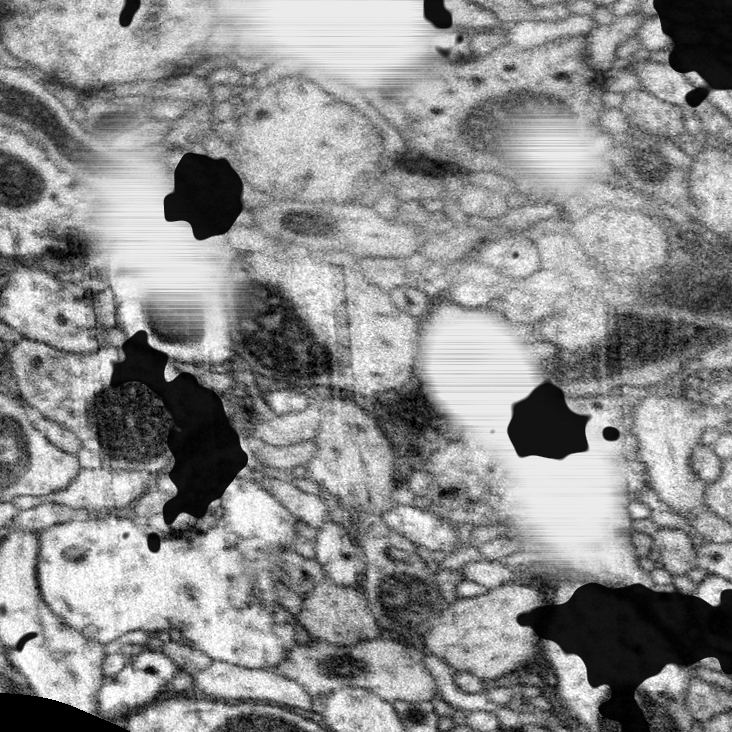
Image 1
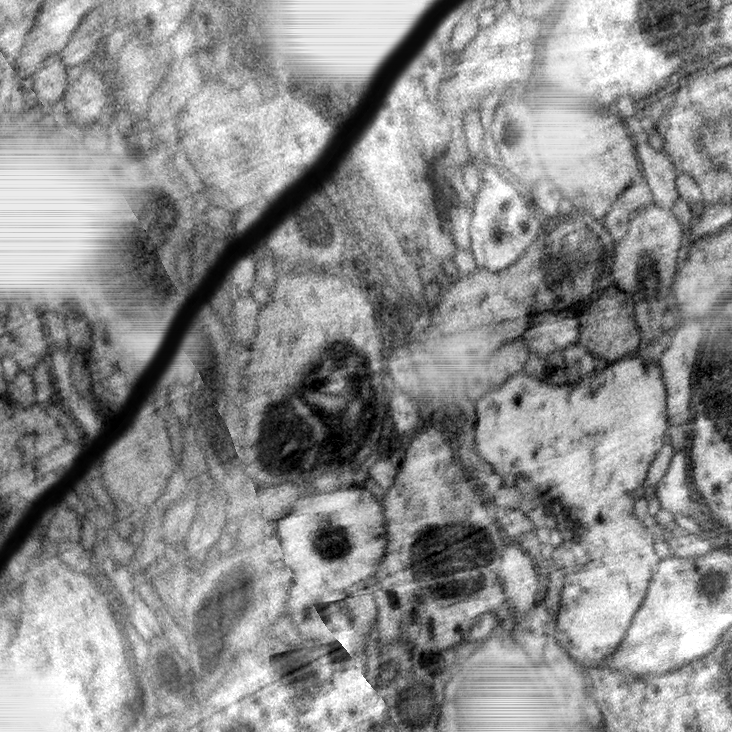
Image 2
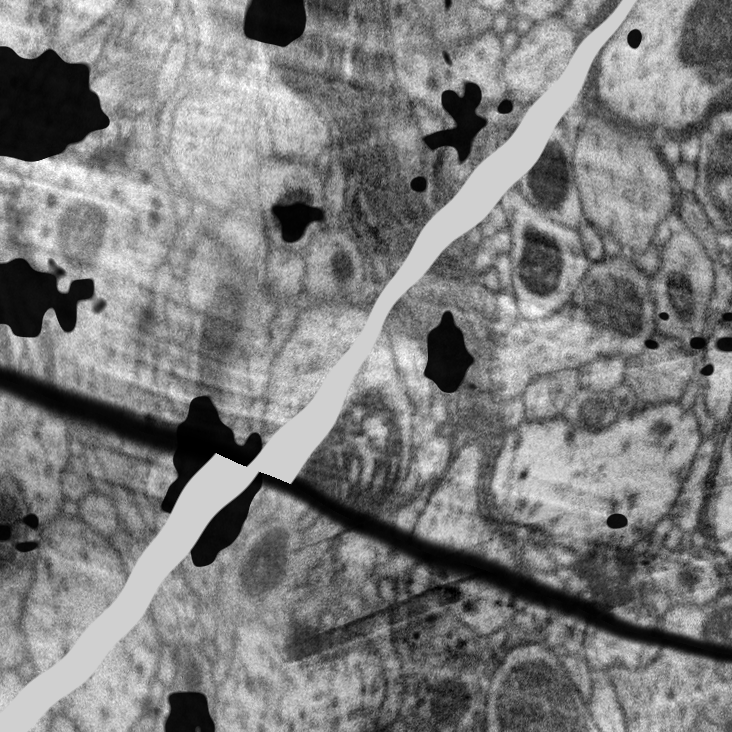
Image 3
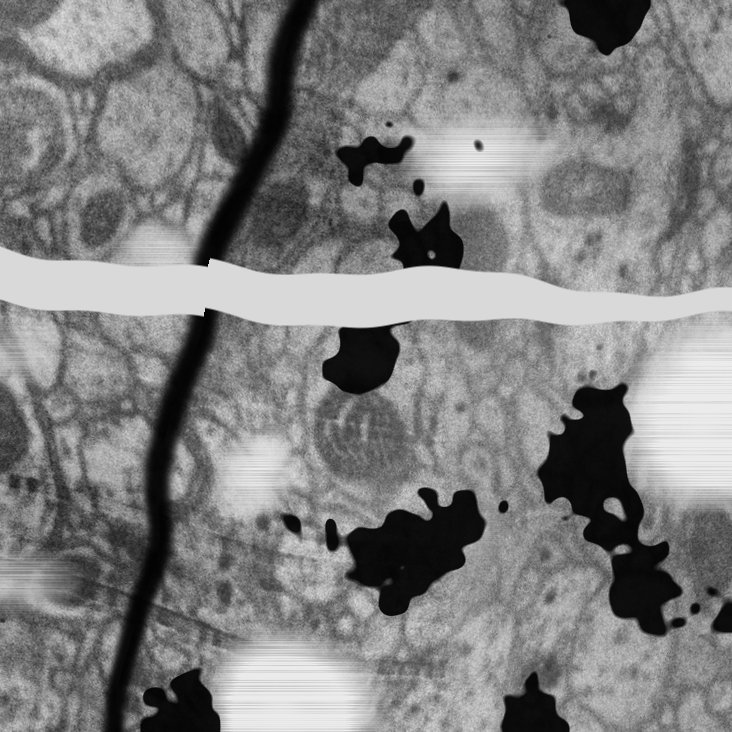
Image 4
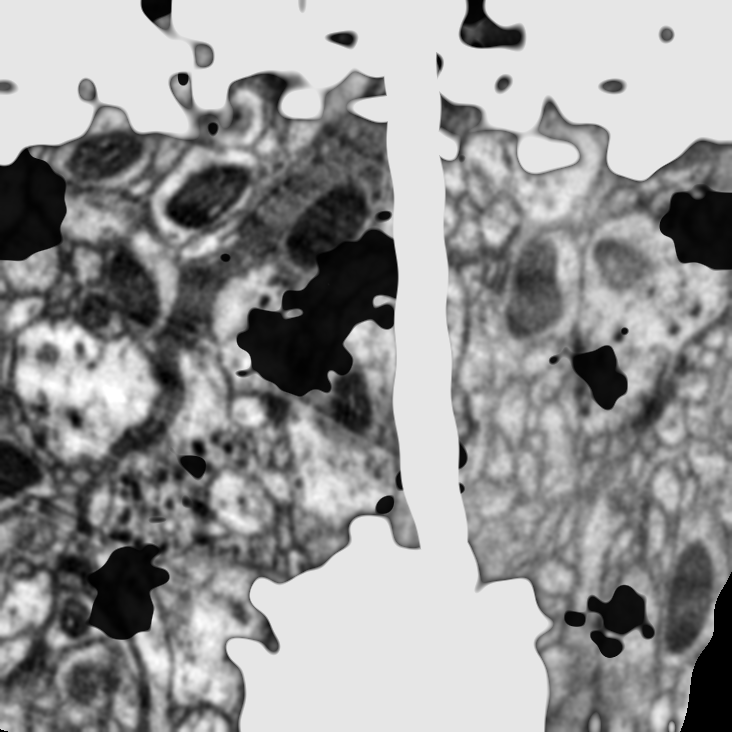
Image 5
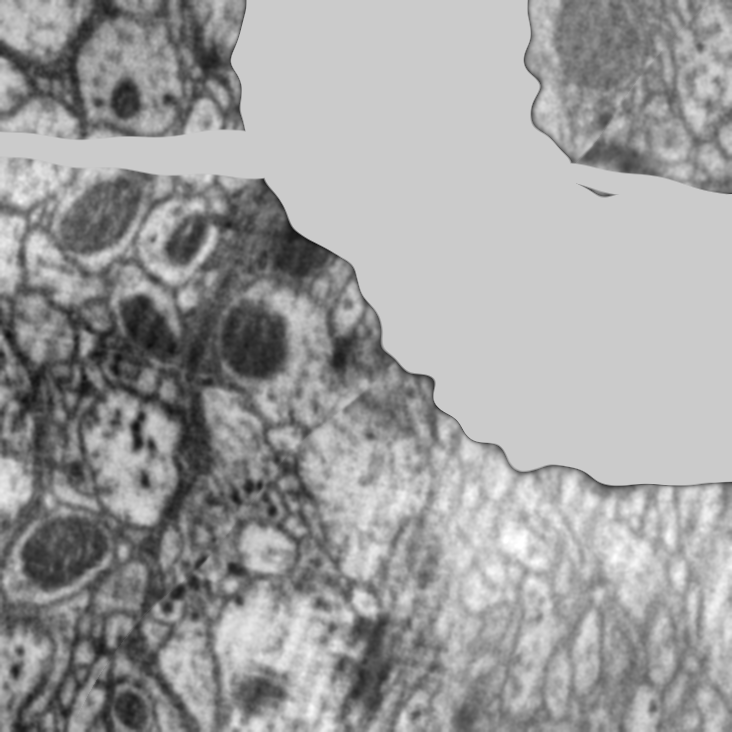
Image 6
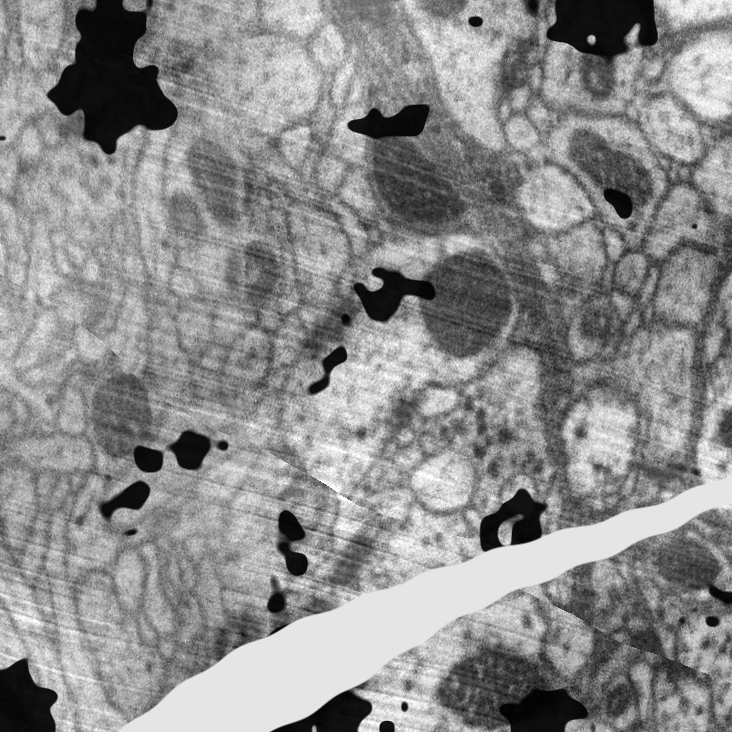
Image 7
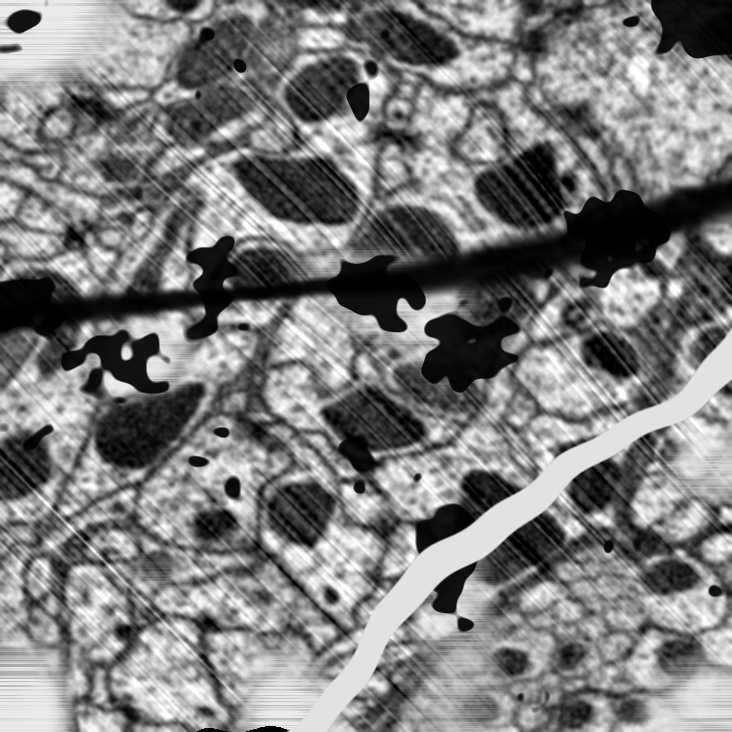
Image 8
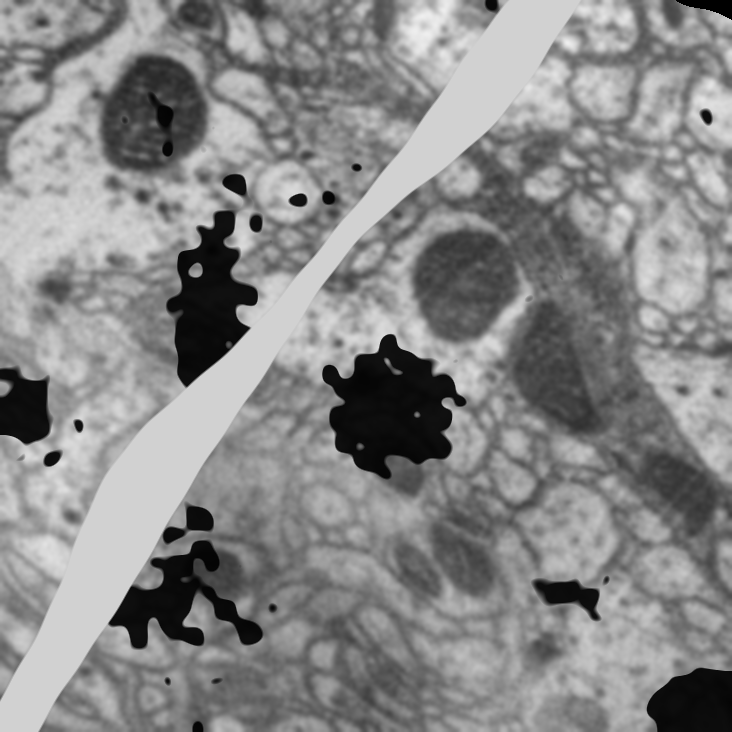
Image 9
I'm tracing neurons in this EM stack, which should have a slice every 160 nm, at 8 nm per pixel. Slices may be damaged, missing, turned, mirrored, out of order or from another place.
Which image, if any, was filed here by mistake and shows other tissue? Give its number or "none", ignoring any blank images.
8

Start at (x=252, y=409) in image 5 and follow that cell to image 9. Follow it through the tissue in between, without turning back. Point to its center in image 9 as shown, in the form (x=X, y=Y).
(x=371, y=255)

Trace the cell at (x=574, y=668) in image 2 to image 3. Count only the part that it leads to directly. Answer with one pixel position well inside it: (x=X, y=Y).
(x=604, y=707)

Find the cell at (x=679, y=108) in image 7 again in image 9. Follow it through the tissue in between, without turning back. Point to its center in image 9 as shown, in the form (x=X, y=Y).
(x=718, y=190)

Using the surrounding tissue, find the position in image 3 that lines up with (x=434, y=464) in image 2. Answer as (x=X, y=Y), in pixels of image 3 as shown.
(x=448, y=519)

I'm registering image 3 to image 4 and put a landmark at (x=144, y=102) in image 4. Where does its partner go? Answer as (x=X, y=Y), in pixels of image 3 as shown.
(x=625, y=141)

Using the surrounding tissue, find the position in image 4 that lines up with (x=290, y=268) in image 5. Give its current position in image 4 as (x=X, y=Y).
(x=251, y=253)

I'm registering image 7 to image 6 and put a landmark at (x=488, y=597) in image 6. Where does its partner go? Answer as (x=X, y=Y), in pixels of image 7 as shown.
(x=231, y=548)

